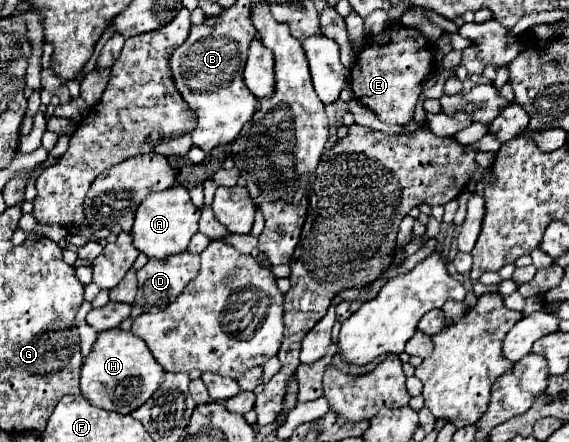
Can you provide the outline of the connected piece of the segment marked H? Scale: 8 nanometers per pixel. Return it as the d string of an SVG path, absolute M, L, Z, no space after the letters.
M107 329L97 335L97 341L83 361L81 369L81 395L91 403L107 411L131 413L141 407L163 383L165 371L151 355L143 339L123 329Z

